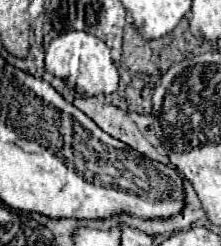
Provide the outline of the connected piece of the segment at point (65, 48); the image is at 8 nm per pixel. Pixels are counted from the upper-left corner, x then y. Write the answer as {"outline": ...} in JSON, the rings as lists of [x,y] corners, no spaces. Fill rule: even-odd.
{"outline":[[[84,31],[64,33],[54,39],[46,51],[46,71],[54,77],[66,81],[72,89],[74,97],[92,97],[92,95],[108,95],[118,89],[118,71],[110,59],[110,49],[104,41]]]}

